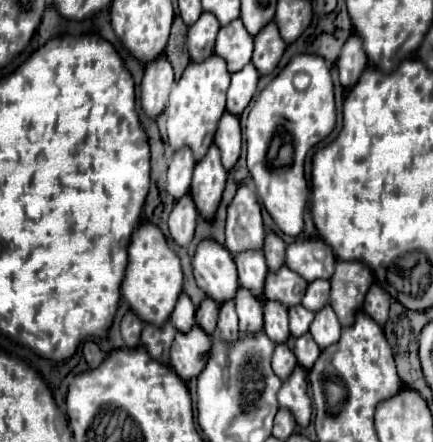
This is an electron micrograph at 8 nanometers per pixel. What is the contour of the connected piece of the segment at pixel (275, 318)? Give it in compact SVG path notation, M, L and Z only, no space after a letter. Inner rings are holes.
M267 300L263 306L265 312L265 334L275 342L275 344L285 344L291 336L289 332L289 322L287 322L287 308L279 302Z

